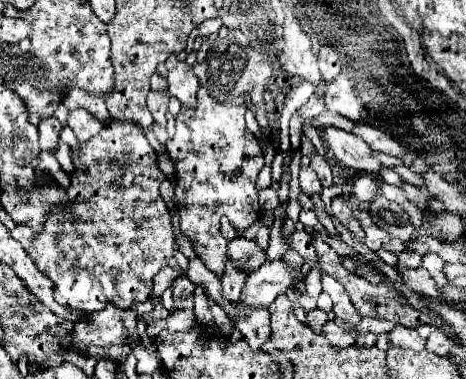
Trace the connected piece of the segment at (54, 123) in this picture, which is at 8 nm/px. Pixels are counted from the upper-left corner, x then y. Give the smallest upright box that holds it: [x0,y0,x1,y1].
[38,116,62,150]

